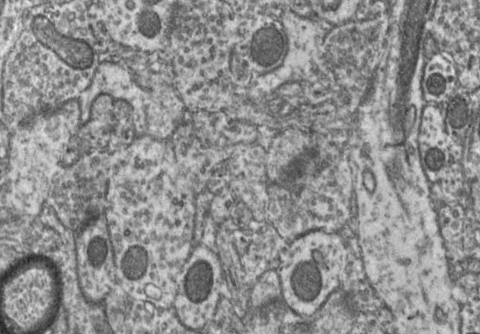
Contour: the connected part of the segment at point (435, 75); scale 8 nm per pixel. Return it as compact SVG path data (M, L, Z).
M437 52L425 62L421 82L424 100L427 104L441 104L458 87L457 69L452 60Z

